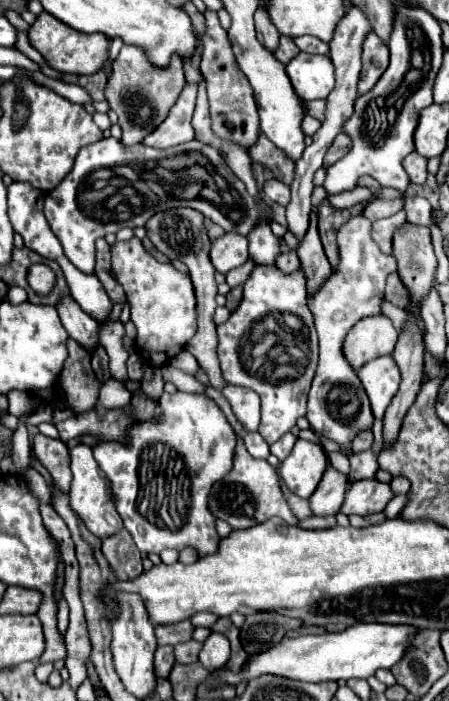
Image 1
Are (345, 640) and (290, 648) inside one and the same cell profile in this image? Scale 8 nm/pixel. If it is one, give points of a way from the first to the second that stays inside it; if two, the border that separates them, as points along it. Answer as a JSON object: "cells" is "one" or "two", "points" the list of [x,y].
{"cells":"one","points":[[312,659]]}

